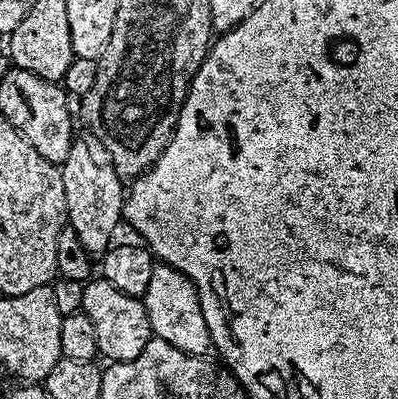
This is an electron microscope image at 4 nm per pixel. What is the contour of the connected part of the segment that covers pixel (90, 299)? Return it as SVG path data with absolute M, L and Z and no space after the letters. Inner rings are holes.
M90 279L84 282L84 286L81 307L91 319L91 323L95 323L98 354L102 358L106 357L105 361L109 363L135 361L151 338L144 300L119 291L119 287L103 279Z

